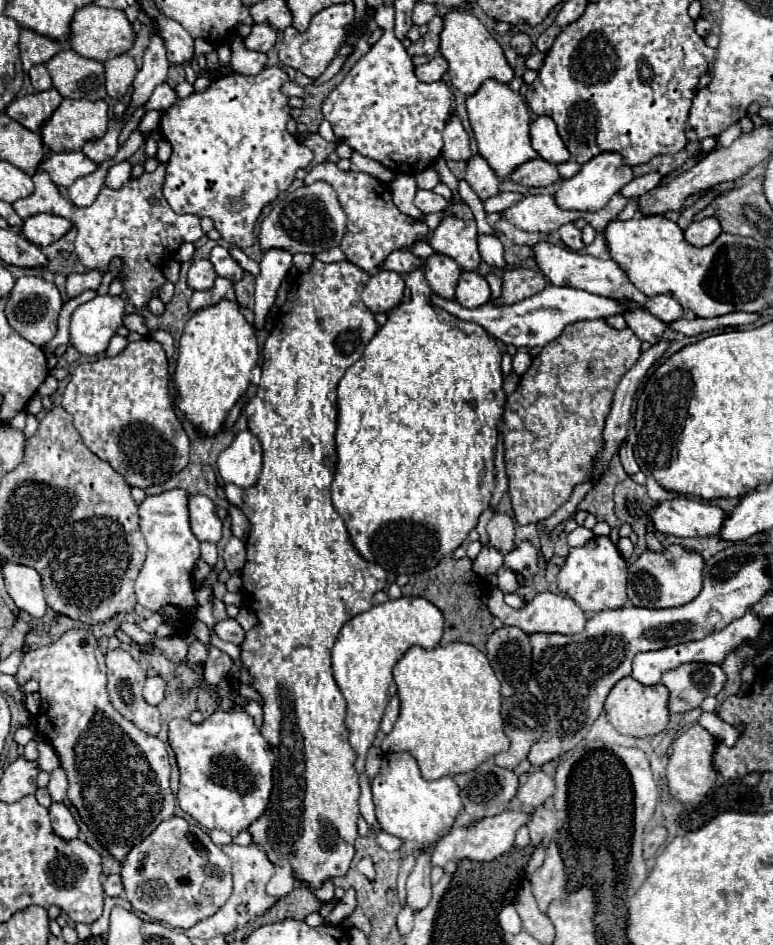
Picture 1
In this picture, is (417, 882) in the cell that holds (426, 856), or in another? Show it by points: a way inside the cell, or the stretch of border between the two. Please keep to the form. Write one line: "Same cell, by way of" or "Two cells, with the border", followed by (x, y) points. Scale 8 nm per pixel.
Same cell, by way of (420, 869)

